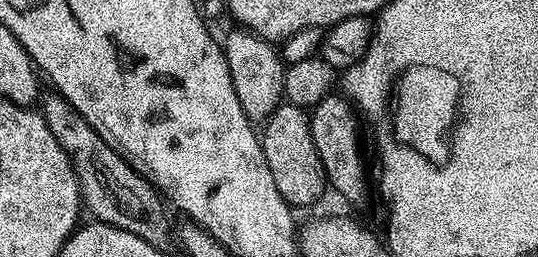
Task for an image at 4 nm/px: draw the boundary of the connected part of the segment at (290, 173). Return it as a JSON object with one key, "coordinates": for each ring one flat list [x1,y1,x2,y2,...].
{"coordinates":[[283,101,272,113,264,116,263,123,265,128,260,128,259,138,263,157,267,157,267,169,271,169,271,177,275,177,275,189,279,189,281,196,294,209,311,206,324,191,327,191,327,180,323,161,311,137,306,108]]}

